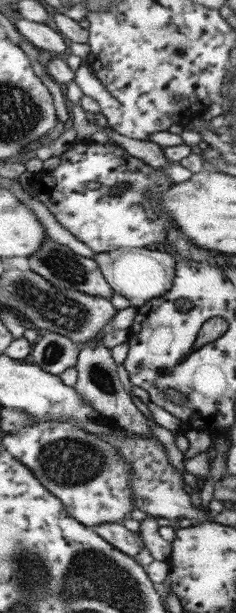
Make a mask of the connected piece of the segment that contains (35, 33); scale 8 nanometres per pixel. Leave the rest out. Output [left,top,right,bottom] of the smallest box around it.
[16,17,69,52]

